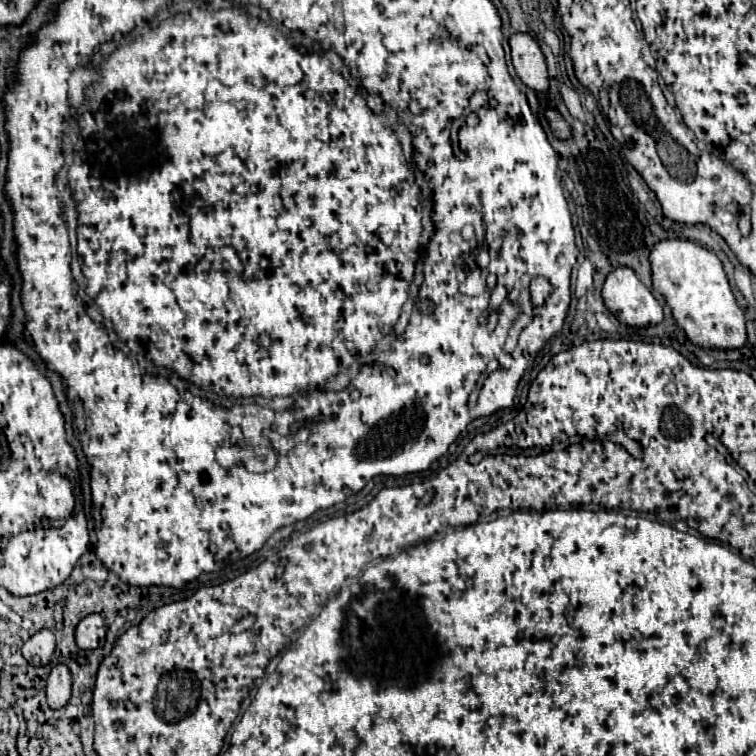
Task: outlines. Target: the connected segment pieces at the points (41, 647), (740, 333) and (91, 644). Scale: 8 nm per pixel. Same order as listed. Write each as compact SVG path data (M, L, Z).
M39 630L35 632L21 648L23 652L23 658L27 662L31 662L33 656L39 656L39 662L41 666L49 664L53 652L55 652L55 634L51 630Z
M667 238L655 242L649 262L653 288L665 296L673 318L693 344L707 348L741 348L747 342L745 316L731 292L721 260L711 250L691 240Z
M89 614L75 628L77 646L81 650L95 650L95 648L103 646L105 632L107 632L105 620L99 614Z

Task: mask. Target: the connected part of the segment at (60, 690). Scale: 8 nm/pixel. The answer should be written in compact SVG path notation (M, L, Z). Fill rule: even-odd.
M57 664L47 676L47 702L51 708L63 708L69 698L71 698L71 672L65 664Z

